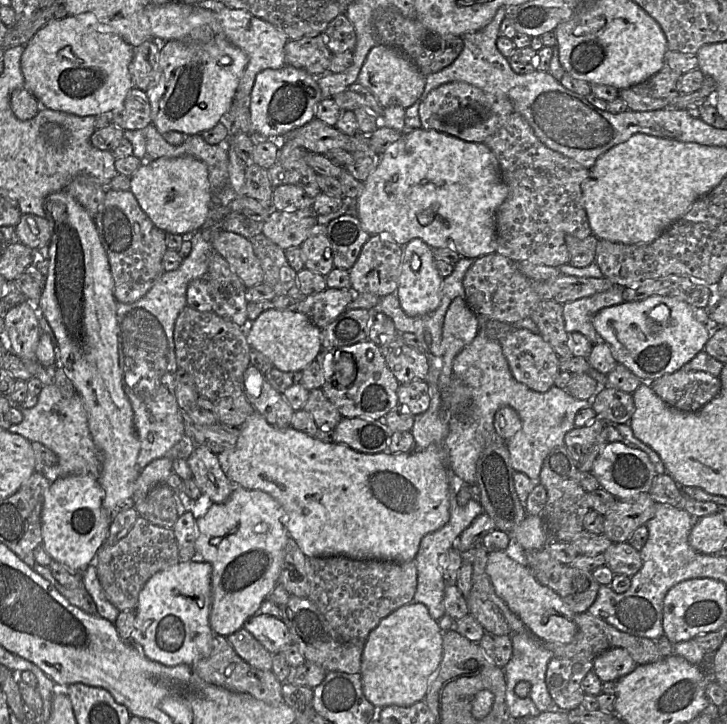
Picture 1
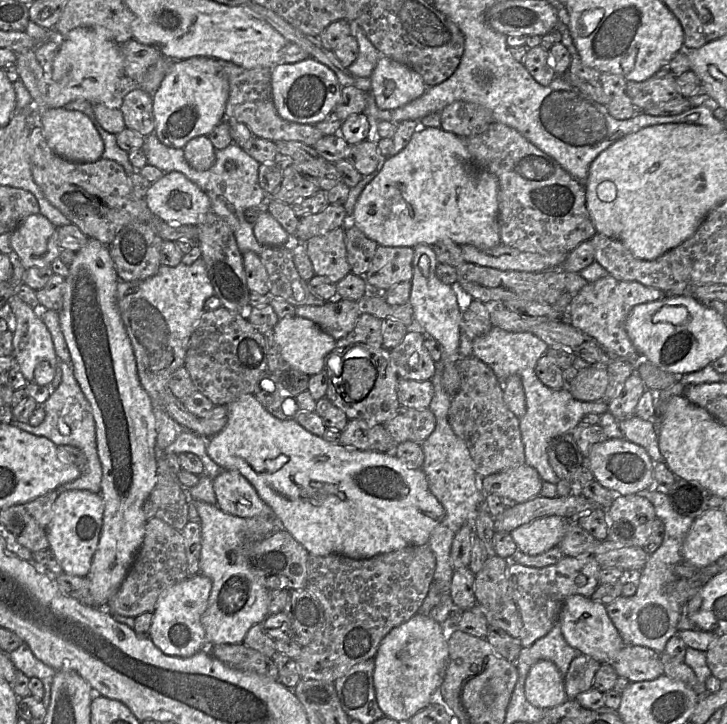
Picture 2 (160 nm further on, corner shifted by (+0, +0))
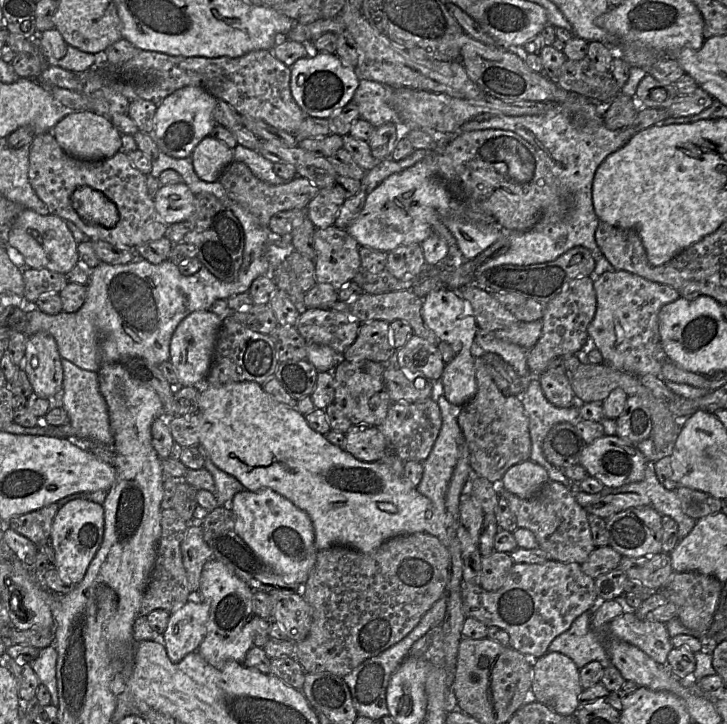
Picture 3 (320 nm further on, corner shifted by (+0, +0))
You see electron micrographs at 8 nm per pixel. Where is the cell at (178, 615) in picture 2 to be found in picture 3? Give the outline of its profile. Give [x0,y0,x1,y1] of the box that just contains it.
[162,601,209,663]

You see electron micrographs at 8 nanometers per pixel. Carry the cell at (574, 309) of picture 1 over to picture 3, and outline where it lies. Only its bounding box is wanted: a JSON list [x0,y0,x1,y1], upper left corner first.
[588,270,680,376]

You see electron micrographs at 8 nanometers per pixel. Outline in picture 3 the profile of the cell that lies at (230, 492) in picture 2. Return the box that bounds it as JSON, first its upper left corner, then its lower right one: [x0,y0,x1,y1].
[231,489,317,585]

